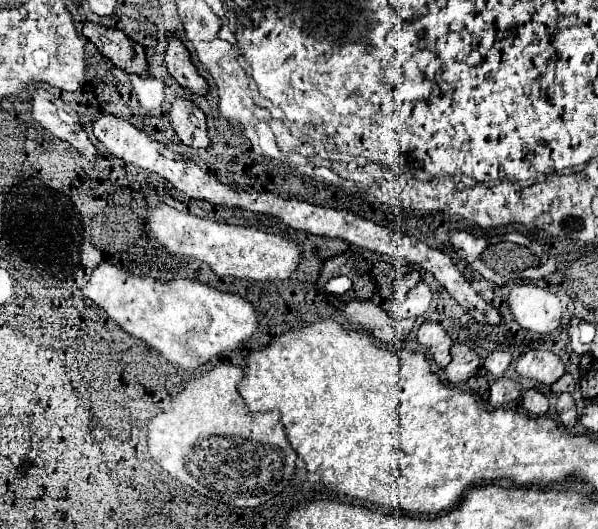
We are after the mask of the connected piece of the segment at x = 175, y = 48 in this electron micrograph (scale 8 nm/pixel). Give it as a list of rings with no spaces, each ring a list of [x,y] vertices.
[[[169,36],[167,38],[167,54],[165,54],[165,62],[169,68],[169,74],[189,92],[197,94],[197,96],[205,96],[209,92],[209,82],[197,72],[197,68],[191,62],[189,50],[175,38]]]

